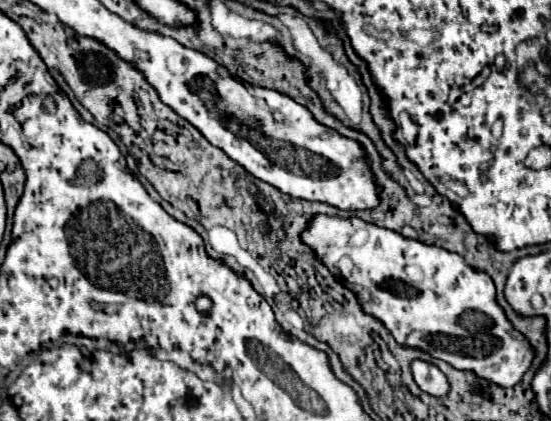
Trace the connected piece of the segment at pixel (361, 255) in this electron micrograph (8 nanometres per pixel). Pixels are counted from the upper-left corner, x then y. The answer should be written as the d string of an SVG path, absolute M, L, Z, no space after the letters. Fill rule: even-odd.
M319 214L311 220L309 228L301 234L301 238L305 244L309 244L315 250L317 258L333 274L341 274L341 280L347 288L353 290L355 286L361 288L359 300L365 312L379 318L399 344L427 350L435 358L441 358L459 370L473 370L477 376L505 388L517 384L531 366L535 352L533 348L529 348L525 336L521 336L521 332L513 328L503 308L497 304L495 284L491 276L487 272L479 272L469 264L465 264L463 256L439 246L427 246L419 240L405 238L393 230L363 222L361 218L345 220L337 216ZM343 258L351 262L349 264L351 270L341 270L339 262Z

